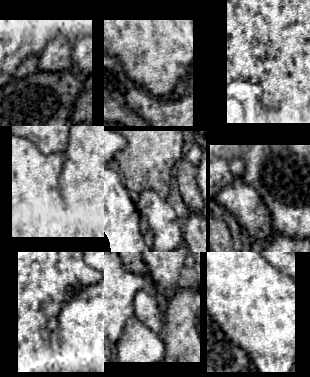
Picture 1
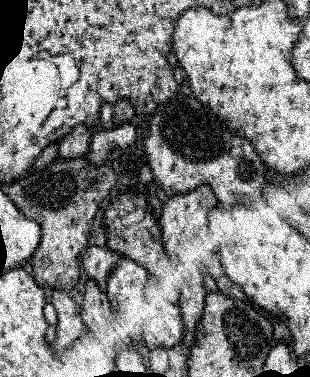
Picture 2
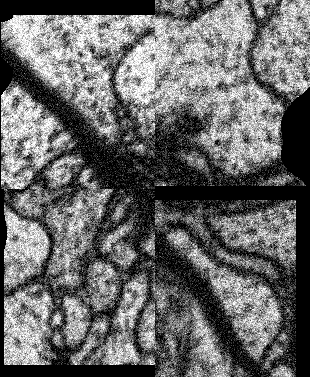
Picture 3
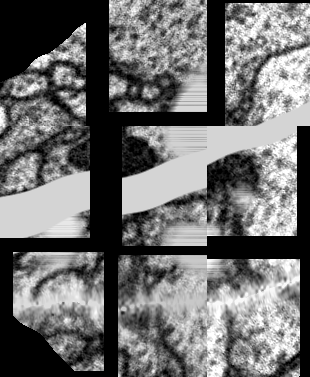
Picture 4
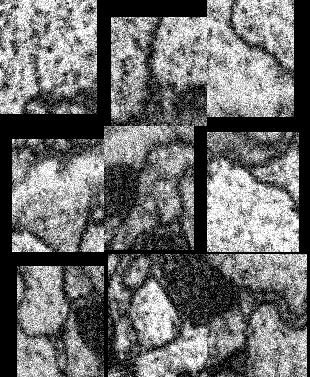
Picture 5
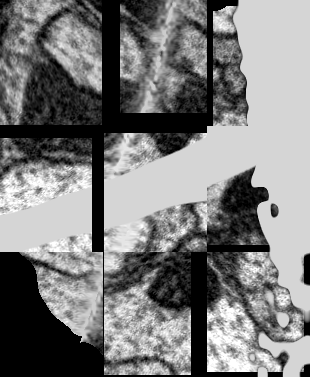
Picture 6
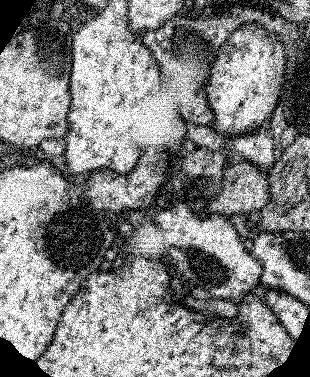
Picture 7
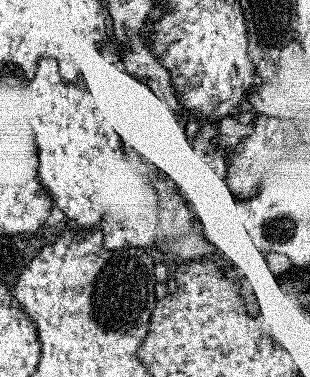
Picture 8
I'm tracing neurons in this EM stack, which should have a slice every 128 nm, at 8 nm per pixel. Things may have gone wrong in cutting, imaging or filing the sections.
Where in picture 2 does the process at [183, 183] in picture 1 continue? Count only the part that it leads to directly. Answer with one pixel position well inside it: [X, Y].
[98, 262]

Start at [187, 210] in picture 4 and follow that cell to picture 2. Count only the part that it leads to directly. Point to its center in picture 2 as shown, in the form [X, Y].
[184, 220]

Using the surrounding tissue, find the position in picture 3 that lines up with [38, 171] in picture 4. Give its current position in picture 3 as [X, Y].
[112, 255]

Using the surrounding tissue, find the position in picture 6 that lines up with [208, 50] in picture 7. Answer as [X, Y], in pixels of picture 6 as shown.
[50, 94]

